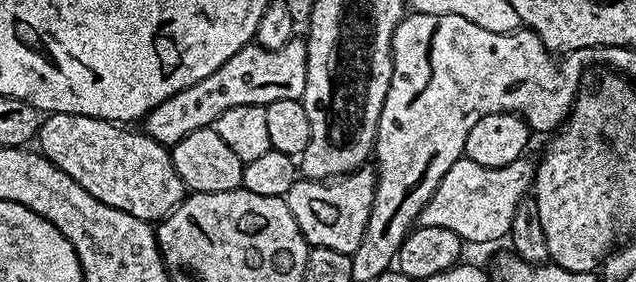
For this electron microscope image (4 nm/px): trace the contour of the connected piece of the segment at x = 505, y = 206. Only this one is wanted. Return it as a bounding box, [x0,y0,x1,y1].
[417,157,536,244]

